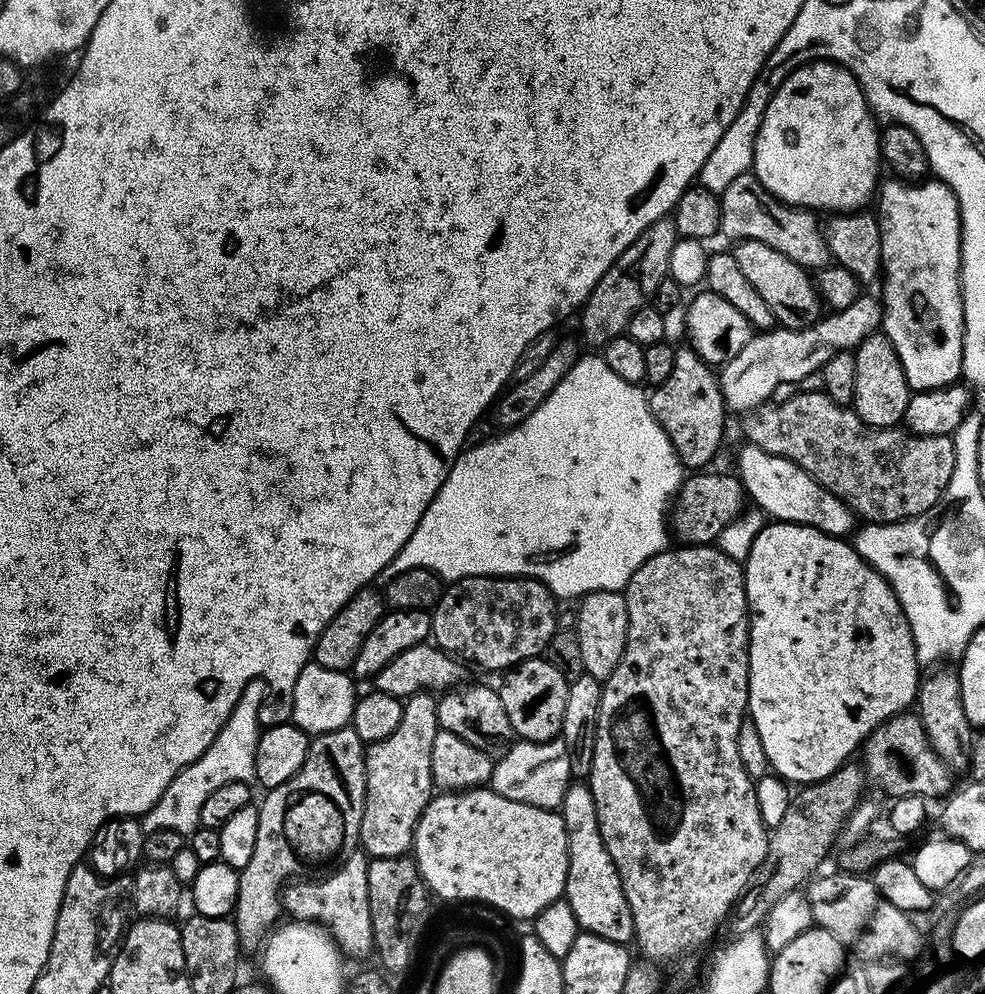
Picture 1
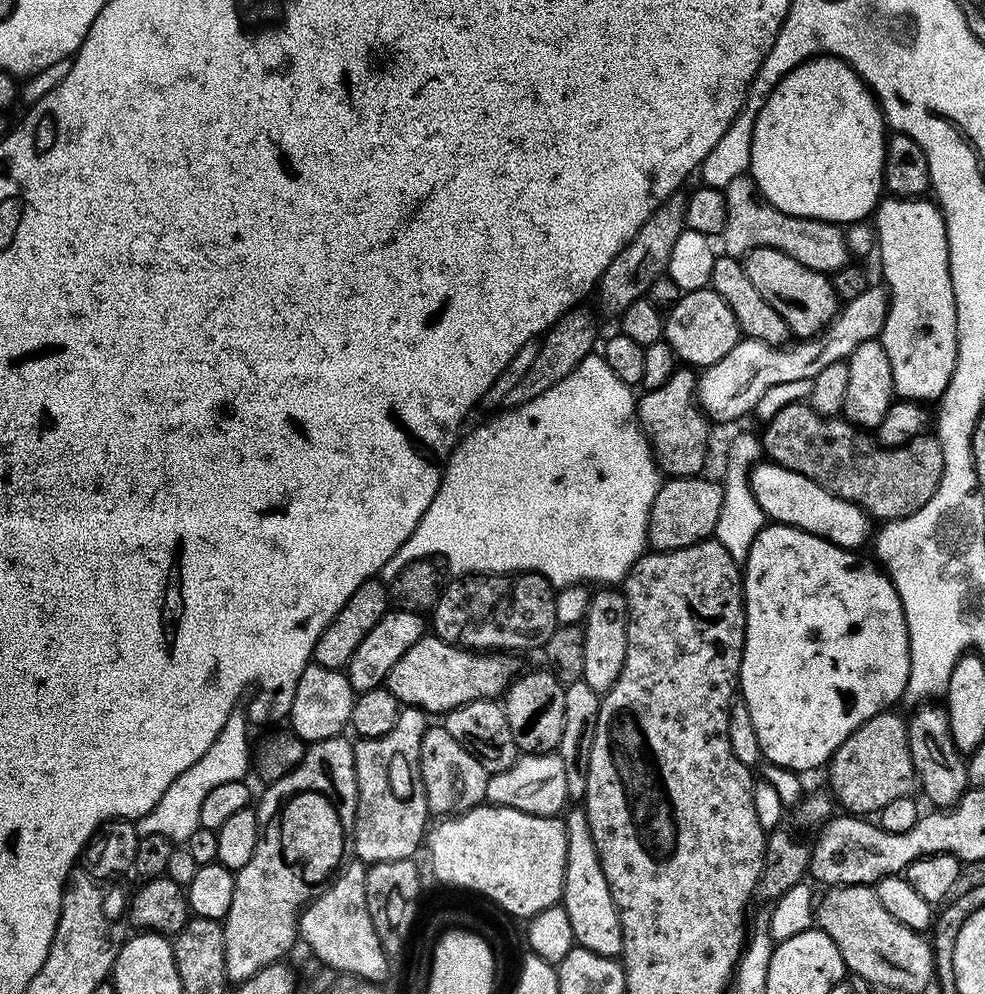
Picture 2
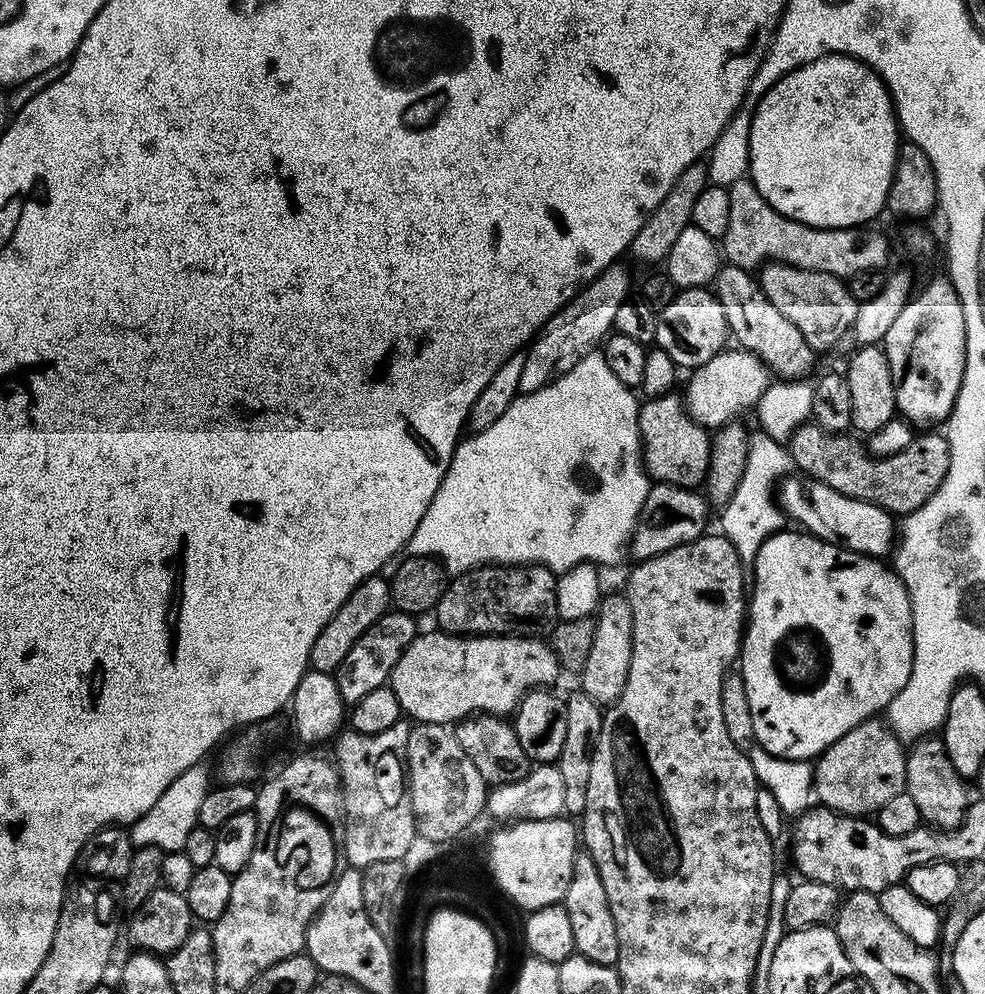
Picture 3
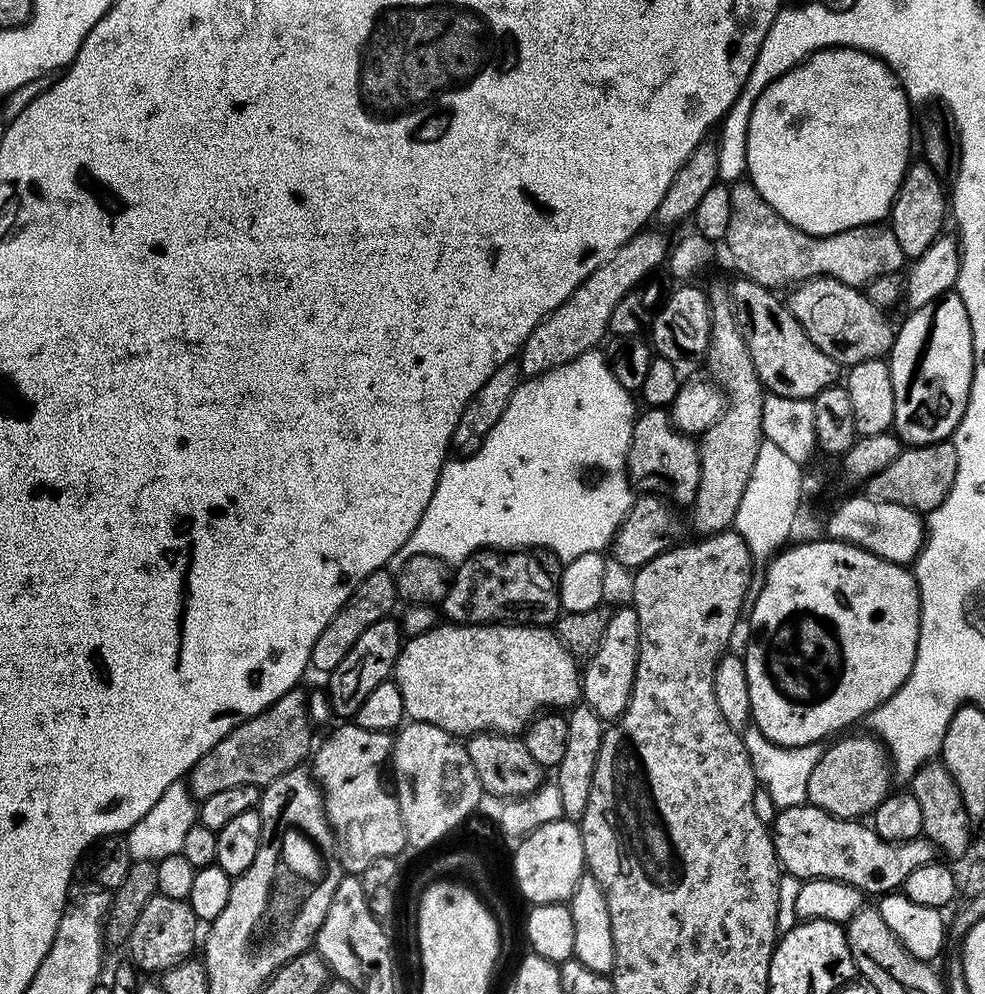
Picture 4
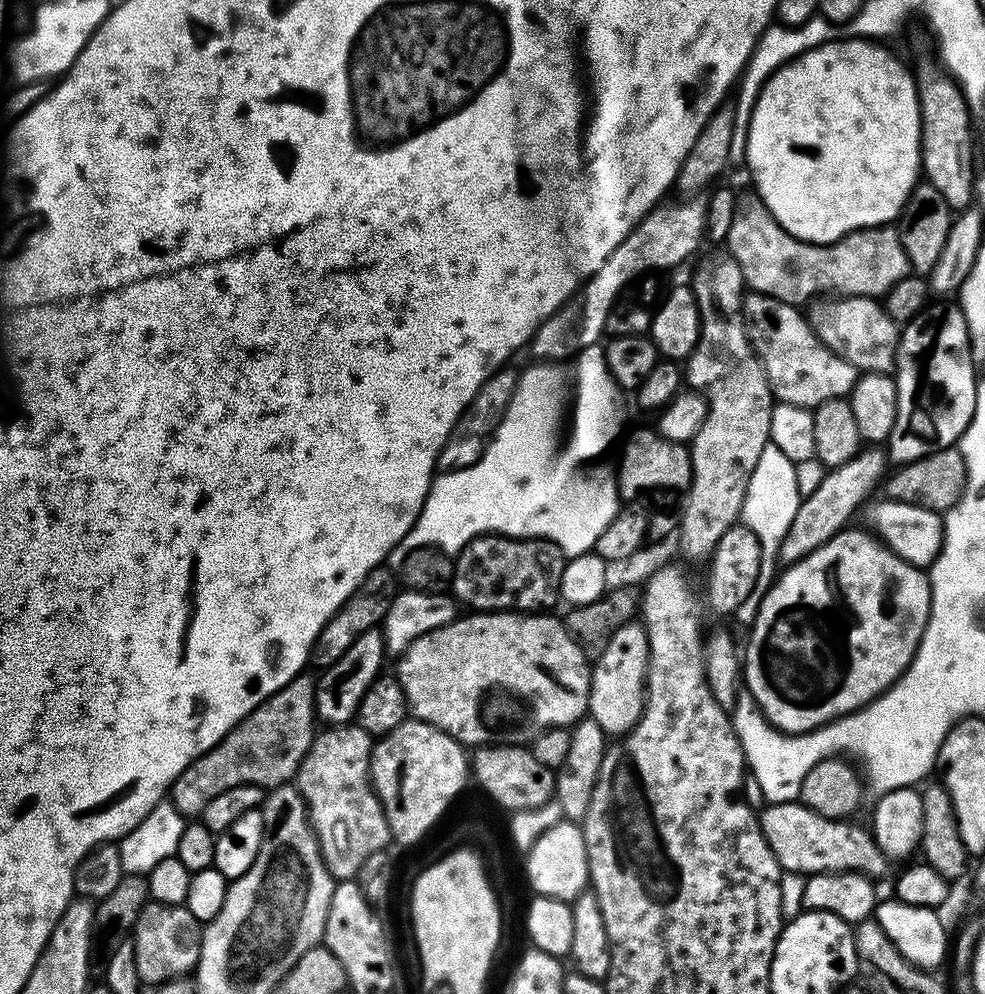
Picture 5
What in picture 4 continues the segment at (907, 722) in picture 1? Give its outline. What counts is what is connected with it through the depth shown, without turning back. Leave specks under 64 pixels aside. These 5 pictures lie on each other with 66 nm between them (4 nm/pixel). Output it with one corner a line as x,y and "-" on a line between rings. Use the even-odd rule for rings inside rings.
852,734
833,739
823,749
821,757
814,763
810,772
806,796
807,803
818,806
838,818
858,820
871,817
879,804
893,791
893,761
883,741
875,735
848,735

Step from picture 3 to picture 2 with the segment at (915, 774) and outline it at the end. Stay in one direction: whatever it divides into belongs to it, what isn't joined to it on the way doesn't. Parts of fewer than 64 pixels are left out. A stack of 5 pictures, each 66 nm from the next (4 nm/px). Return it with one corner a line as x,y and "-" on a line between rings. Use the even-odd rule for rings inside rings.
928,702
917,707
911,717
907,717
908,741
910,742
910,758
914,762
919,791
929,800
929,805
940,810
947,810
956,804
968,791
968,765
965,753
958,750
954,738
950,734
948,714
943,707

